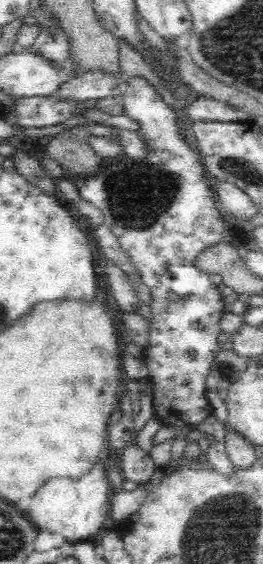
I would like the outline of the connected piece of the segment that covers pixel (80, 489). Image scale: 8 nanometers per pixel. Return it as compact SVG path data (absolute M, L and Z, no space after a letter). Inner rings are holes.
M101 455L99 462L81 478L51 478L49 482L45 482L33 496L29 508L29 522L33 522L39 530L49 530L63 536L71 544L81 540L87 541L87 538L93 540L101 526L110 523L107 498L110 481L103 463L105 457Z

